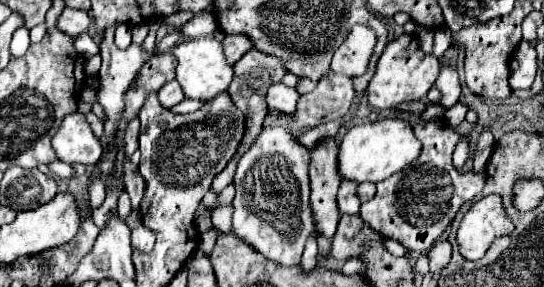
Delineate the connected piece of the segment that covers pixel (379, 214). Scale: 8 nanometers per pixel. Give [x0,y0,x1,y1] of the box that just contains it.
[360,121,484,253]

